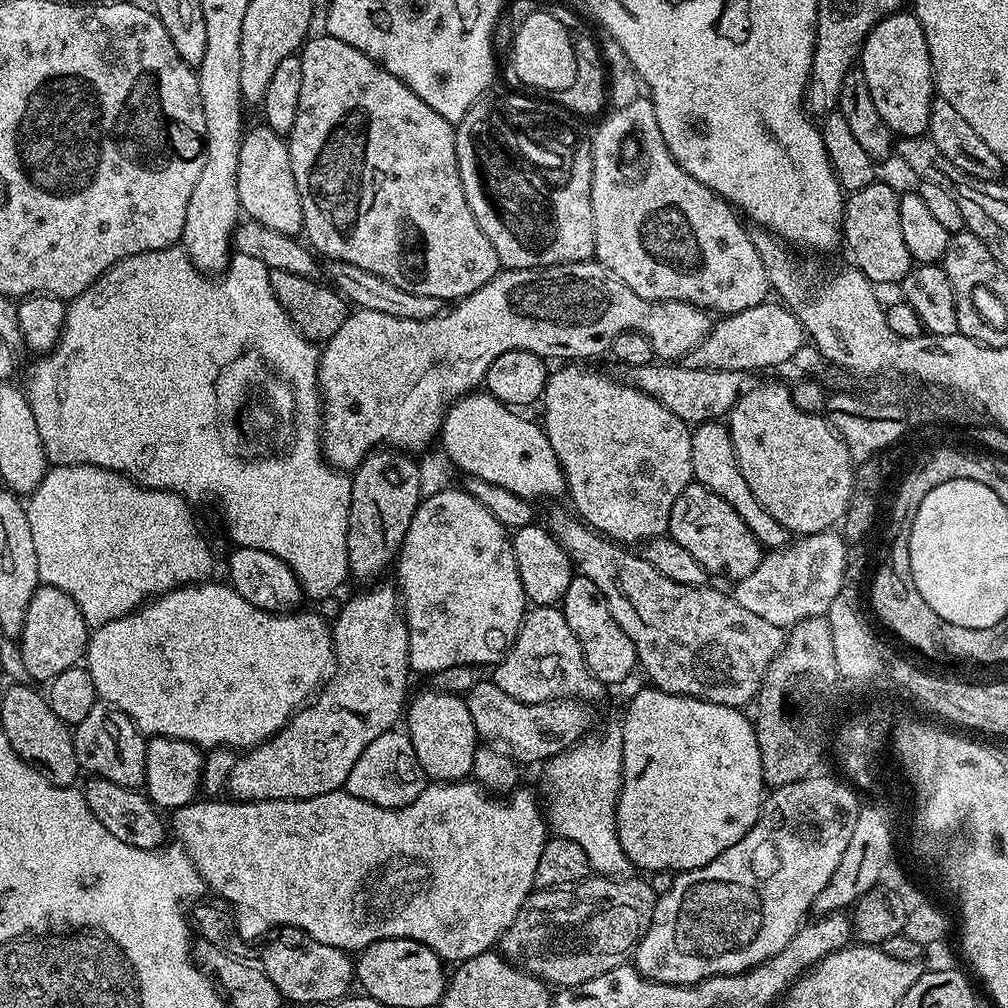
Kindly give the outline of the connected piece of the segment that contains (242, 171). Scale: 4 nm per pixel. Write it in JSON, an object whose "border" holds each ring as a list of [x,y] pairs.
{"border":[[[266,126],[249,127],[242,138],[238,154],[238,198],[243,215],[257,220],[262,226],[295,237],[304,231],[302,198],[298,194],[298,182],[290,166],[288,142]]]}

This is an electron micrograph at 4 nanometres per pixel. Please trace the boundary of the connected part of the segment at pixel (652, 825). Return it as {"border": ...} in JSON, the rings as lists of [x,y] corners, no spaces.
{"border":[[[647,686],[628,704],[624,712],[622,727],[624,729],[624,770],[620,782],[620,797],[616,807],[616,829],[618,838],[622,842],[622,850],[628,856],[629,865],[645,868],[648,872],[672,872],[679,874],[689,872],[695,868],[706,866],[718,858],[734,842],[738,842],[746,833],[754,827],[757,820],[761,819],[760,807],[764,804],[764,771],[762,770],[762,758],[756,741],[756,729],[753,721],[748,720],[739,708],[727,708],[714,702],[696,700],[692,696],[679,696],[673,692],[663,692],[655,686]]]}

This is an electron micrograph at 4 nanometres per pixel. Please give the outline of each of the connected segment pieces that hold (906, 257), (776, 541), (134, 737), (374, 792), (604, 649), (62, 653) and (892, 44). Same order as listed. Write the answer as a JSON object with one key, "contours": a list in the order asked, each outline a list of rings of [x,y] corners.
{"contours":[[[[877,182],[851,193],[844,206],[842,240],[852,251],[851,263],[873,285],[899,285],[914,266],[910,250],[902,239],[902,226],[898,222],[900,196],[888,184]]],[[[707,422],[695,425],[692,433],[692,445],[690,446],[690,458],[692,459],[692,474],[695,483],[703,488],[709,488],[722,502],[730,502],[734,506],[734,514],[750,526],[754,538],[758,538],[761,549],[775,550],[786,548],[790,543],[790,534],[780,523],[754,498],[754,490],[746,483],[746,478],[742,478],[742,470],[738,466],[738,458],[732,436],[728,432],[728,425],[724,422]]],[[[103,702],[96,703],[90,710],[90,714],[86,714],[86,718],[82,718],[82,722],[75,725],[72,741],[78,762],[85,773],[101,776],[103,780],[109,780],[123,788],[139,789],[143,785],[146,778],[148,740],[143,732],[136,729],[132,719],[122,714],[122,710],[112,708]]],[[[400,730],[383,732],[366,750],[362,750],[362,758],[354,762],[354,770],[350,770],[350,778],[346,791],[354,798],[362,798],[374,806],[383,808],[405,808],[410,802],[422,794],[426,787],[426,777],[418,762],[418,754],[414,754],[412,739]]],[[[579,574],[573,575],[570,586],[566,586],[566,594],[562,601],[562,611],[569,624],[570,630],[574,630],[574,638],[582,646],[582,654],[590,674],[598,678],[605,686],[620,684],[632,671],[637,671],[638,661],[634,642],[626,638],[626,630],[614,622],[614,614],[610,614],[610,606],[606,606],[606,598],[590,578]]],[[[49,584],[36,588],[18,637],[22,662],[26,662],[26,670],[33,681],[47,682],[62,674],[62,670],[77,667],[85,659],[89,635],[90,629],[82,618],[82,610],[78,610],[74,598],[70,598],[66,590],[58,590]]],[[[901,10],[890,16],[883,16],[870,30],[864,48],[860,52],[858,66],[864,72],[864,85],[870,90],[870,98],[874,98],[874,106],[878,106],[878,114],[882,114],[882,122],[890,126],[897,137],[923,136],[927,133],[930,122],[930,106],[934,99],[934,81],[932,63],[926,46],[926,34],[922,34],[922,26],[911,11]]]]}

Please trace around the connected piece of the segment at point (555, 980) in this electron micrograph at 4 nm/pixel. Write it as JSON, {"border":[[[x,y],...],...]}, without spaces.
{"border":[[[592,874],[589,875],[588,879],[580,881],[573,888],[565,886],[563,888],[546,888],[533,891],[527,902],[522,906],[522,910],[518,910],[518,918],[514,918],[514,922],[506,929],[503,936],[500,937],[498,945],[500,955],[505,960],[515,964],[517,968],[521,968],[523,972],[528,972],[532,976],[538,977],[539,980],[543,980],[545,984],[555,986],[557,989],[578,986],[582,982],[590,982],[590,978],[598,978],[598,974],[606,974],[606,970],[614,970],[619,964],[625,963],[633,955],[636,945],[639,944],[645,930],[650,926],[658,899],[657,889],[652,889],[646,881],[628,879]]]}

